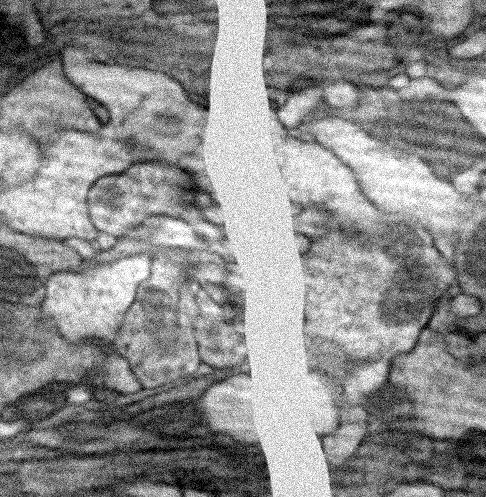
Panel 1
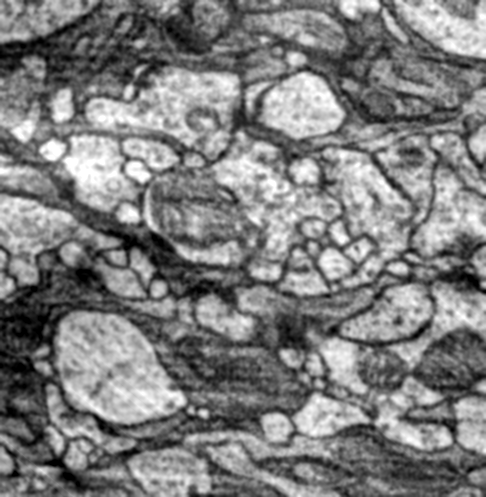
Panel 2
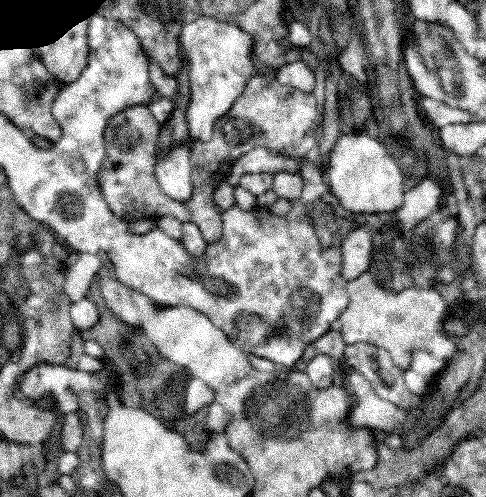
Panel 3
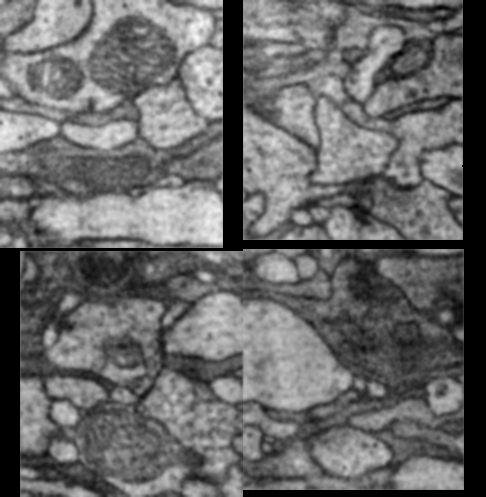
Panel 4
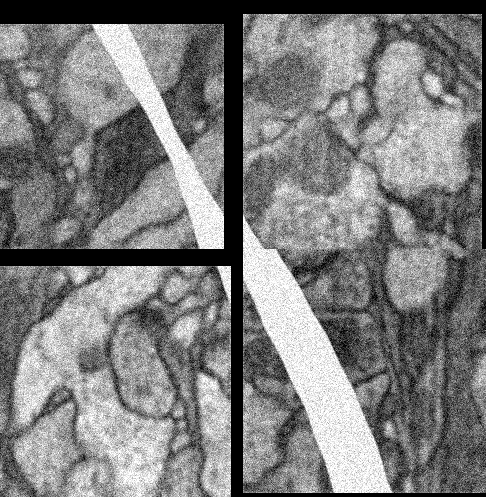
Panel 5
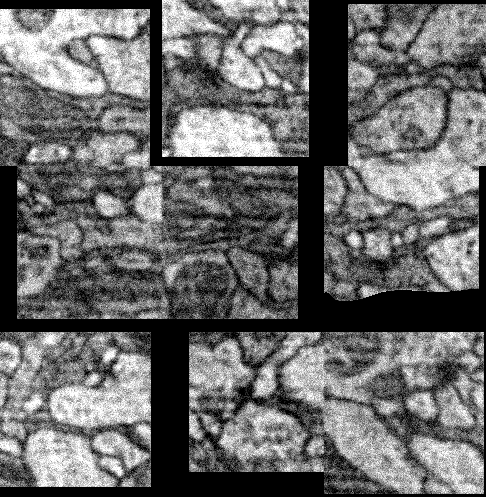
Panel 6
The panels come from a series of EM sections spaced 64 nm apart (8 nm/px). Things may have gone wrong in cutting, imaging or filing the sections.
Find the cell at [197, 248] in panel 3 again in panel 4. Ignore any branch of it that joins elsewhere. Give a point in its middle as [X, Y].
[197, 492]

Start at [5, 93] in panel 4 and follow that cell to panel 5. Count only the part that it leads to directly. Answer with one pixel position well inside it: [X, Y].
[300, 64]

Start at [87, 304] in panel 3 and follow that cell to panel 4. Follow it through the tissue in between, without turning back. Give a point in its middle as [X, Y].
[446, 395]

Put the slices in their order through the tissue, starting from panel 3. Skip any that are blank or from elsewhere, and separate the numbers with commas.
3, 1, 5, 6, 2, 4

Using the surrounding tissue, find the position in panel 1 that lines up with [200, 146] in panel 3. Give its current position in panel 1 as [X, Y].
[152, 265]

